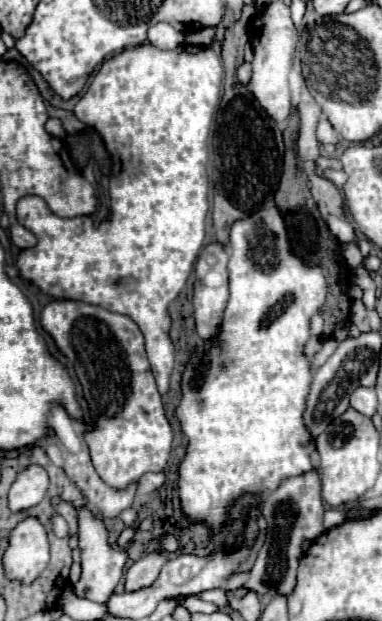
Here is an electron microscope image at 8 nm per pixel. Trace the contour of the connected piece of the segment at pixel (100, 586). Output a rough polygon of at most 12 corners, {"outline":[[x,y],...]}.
{"outline":[[75,483],[63,501],[77,509],[83,573],[77,597],[105,603],[127,555],[111,547],[105,521],[93,515]]}

